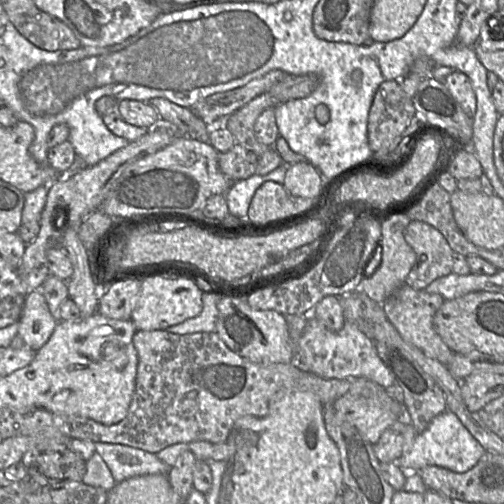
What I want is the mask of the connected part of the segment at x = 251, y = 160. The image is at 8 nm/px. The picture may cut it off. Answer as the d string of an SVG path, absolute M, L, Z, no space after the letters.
M236 143L229 151L219 154L218 167L232 182L255 174L259 157Z

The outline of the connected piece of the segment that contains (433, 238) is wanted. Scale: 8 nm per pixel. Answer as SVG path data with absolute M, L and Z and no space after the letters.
M410 221L404 238L416 254L406 285L424 290L434 280L452 272L454 251L439 230L422 221Z

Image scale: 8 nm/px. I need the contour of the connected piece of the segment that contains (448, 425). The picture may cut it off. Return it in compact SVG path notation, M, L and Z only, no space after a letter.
M449 411L436 416L426 430L417 433L403 448L397 465L406 472L417 472L426 466L438 466L455 473L464 473L473 468L486 451Z

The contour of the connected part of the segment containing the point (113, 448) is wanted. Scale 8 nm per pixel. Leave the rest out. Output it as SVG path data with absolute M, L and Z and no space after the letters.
M98 442L95 449L108 466L116 484L135 476L167 475L170 470L157 455L130 446Z

